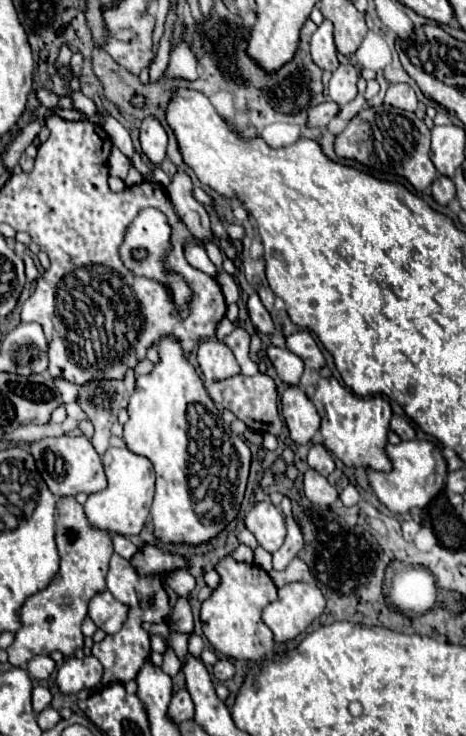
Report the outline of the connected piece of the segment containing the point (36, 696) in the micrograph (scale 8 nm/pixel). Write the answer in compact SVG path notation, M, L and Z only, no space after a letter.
M37 685L37 687L33 689L33 711L35 711L35 713L41 713L41 711L43 711L45 707L49 707L49 705L51 705L51 693L49 693L49 689Z

